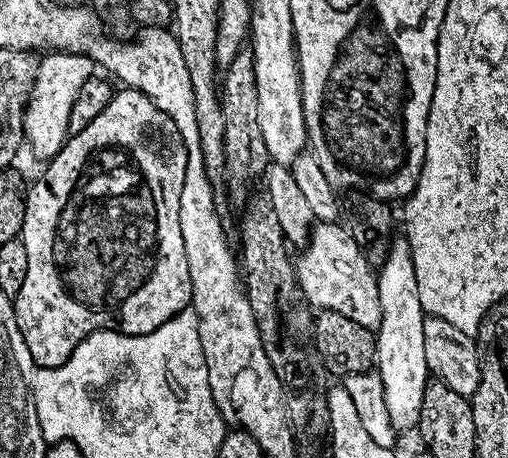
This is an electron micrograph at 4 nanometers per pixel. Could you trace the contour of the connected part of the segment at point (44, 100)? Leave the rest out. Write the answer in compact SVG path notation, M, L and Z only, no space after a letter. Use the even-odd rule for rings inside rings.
M48 54L40 60L40 73L32 87L28 104L24 108L24 138L27 147L32 147L43 158L57 156L70 133L70 106L74 106L74 98L78 98L78 90L82 82L90 75L90 61L86 56L71 54Z

